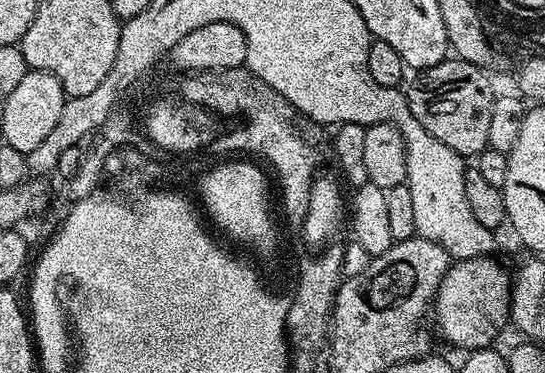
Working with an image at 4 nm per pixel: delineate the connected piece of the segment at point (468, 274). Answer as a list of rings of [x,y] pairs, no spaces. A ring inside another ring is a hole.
[[[487,256],[485,258],[464,258],[458,261],[455,261],[453,265],[451,265],[450,270],[444,276],[444,280],[440,284],[440,288],[438,289],[437,294],[434,296],[434,304],[432,307],[432,322],[438,325],[438,330],[443,334],[444,337],[447,338],[448,341],[451,342],[454,346],[459,346],[462,349],[462,352],[469,352],[471,350],[484,350],[487,349],[491,345],[490,342],[494,337],[497,336],[498,333],[501,332],[505,326],[508,326],[508,323],[511,321],[510,317],[510,300],[512,297],[512,274],[505,270],[504,267],[501,266],[500,263],[497,262],[497,257]]]

